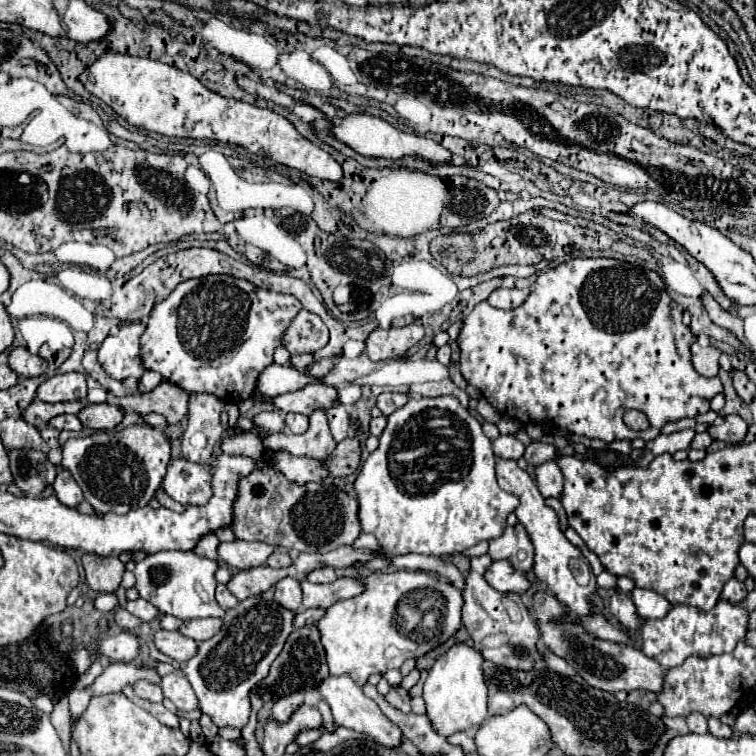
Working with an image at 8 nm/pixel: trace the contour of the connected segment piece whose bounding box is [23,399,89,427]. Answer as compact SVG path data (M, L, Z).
M33 399L31 405L23 411L23 419L33 425L33 427L43 427L49 419L53 419L55 415L61 413L77 413L81 411L85 405L89 405L89 401L73 401L73 403L43 403L39 399Z

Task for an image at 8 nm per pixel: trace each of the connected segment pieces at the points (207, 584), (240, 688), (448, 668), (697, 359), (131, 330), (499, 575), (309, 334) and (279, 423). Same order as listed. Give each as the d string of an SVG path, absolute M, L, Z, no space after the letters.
M159 551L139 561L135 567L135 589L139 595L153 603L161 613L175 615L183 621L199 617L223 617L225 611L215 601L215 569L217 561L197 557L193 551Z
M251 597L251 599L239 601L235 609L227 611L227 615L223 617L223 627L215 637L199 643L199 653L187 661L187 665L183 667L183 675L189 679L191 687L195 689L199 697L199 709L205 715L209 715L217 727L235 727L235 729L245 727L245 723L249 721L249 713L251 713L249 691L261 679L265 679L273 659L281 653L285 639L293 631L293 615L295 611L285 611L275 601L267 603L261 597Z
M469 643L453 645L445 655L441 655L429 669L429 677L423 687L423 699L427 707L427 717L433 729L449 737L457 731L467 731L479 727L487 717L487 687L481 671L483 657Z
M699 343L691 345L691 363L695 371L703 377L715 377L719 371L719 355L721 351L715 347L699 347Z
M125 323L115 335L109 335L99 347L99 365L103 371L121 381L125 377L139 379L143 363L139 353L139 337L145 331L143 323Z
M503 559L493 561L489 565L489 569L485 573L485 581L501 593L507 593L507 591L523 593L529 589L529 581L525 579L525 575L521 575L519 571L513 571L511 563L505 563Z
M301 309L283 335L283 345L291 355L315 353L329 341L329 329L319 315Z
M263 411L253 417L251 433L267 437L271 433L281 433L281 431L285 431L285 421L279 411Z

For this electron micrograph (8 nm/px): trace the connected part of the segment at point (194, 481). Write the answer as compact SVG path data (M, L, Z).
M175 459L167 467L163 491L183 505L205 505L213 495L211 467L189 463L187 459Z

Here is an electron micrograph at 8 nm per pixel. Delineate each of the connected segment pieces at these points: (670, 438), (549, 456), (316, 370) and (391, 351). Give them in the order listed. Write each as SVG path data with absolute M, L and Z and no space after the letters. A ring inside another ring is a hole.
M685 429L679 433L671 433L671 435L659 435L657 439L645 443L645 449L649 449L653 455L661 455L661 453L673 455L679 449L689 449L693 435L695 435L693 429Z
M531 443L527 449L525 449L525 461L533 467L545 463L545 461L553 461L557 455L555 455L555 447L553 445L547 445L547 443Z
M319 359L319 361L315 361L311 367L309 367L309 375L311 377L315 377L315 379L321 379L321 377L325 377L331 369L333 369L333 359Z
M417 319L407 327L391 327L391 329L375 329L369 339L365 341L365 353L371 361L385 361L385 359L401 359L407 351L423 339L423 327Z

